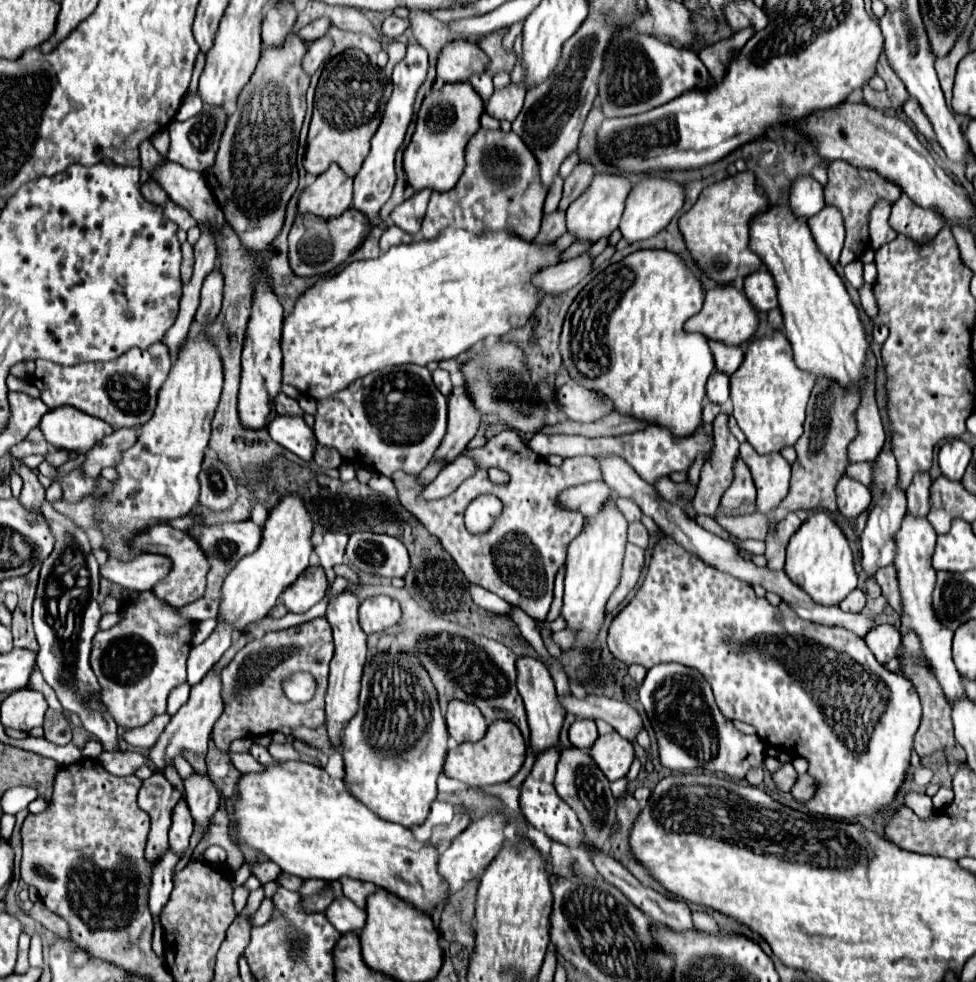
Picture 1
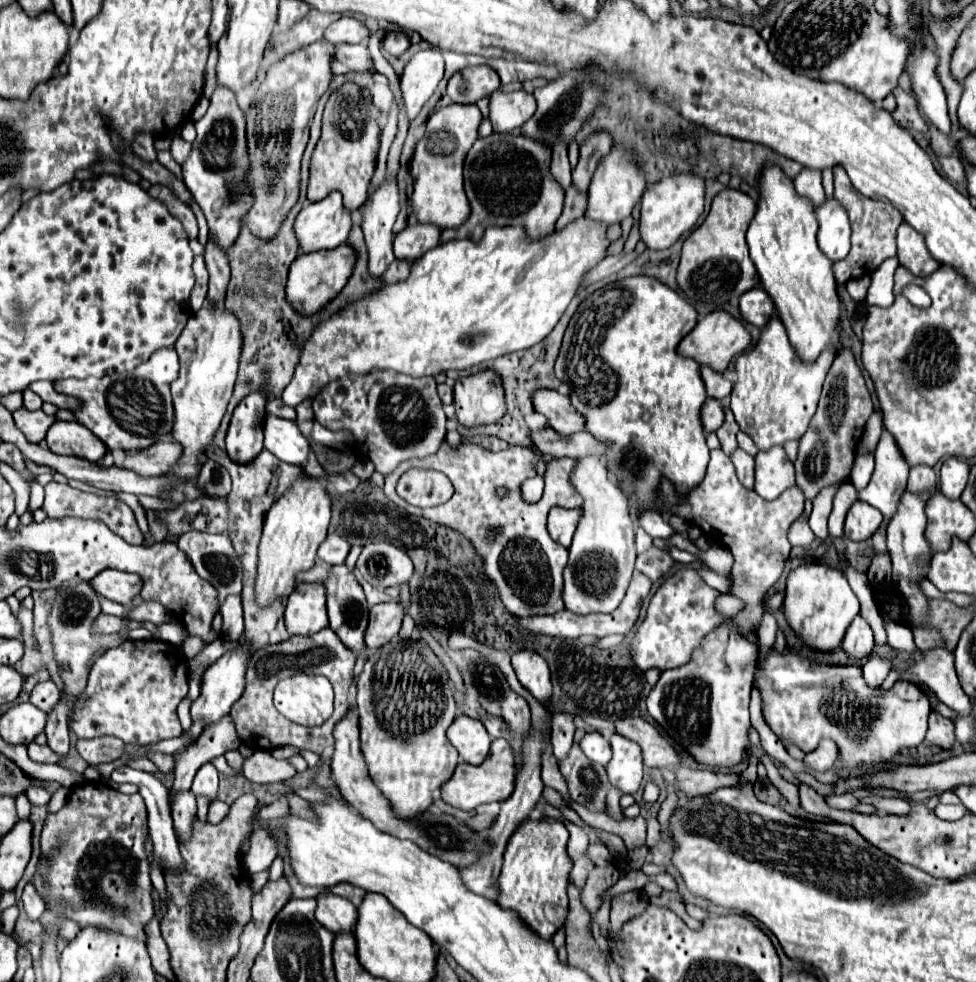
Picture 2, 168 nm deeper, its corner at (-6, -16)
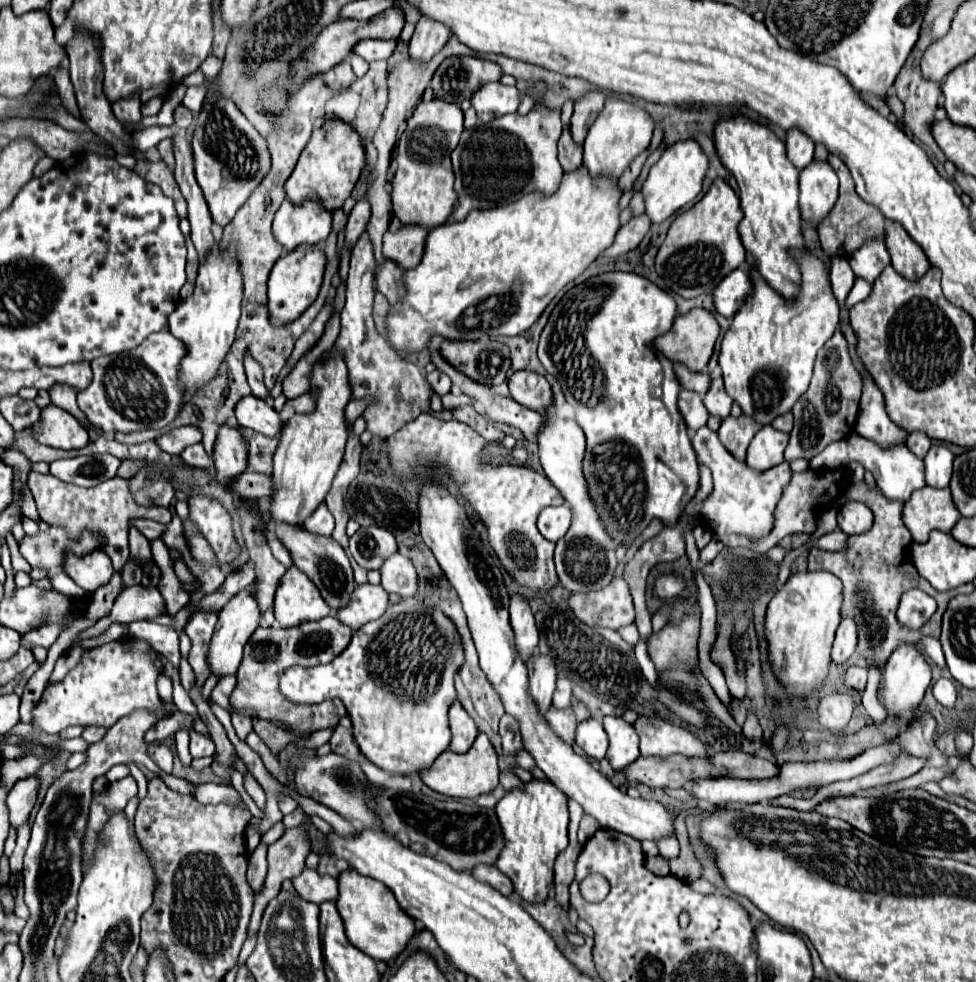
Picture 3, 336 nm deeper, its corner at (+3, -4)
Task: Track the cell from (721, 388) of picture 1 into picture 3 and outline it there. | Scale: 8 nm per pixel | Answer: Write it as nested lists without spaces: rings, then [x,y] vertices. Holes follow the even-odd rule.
[[[682,390],[678,396],[678,410],[688,426],[690,432],[696,432],[698,428],[706,426],[708,410],[702,404],[702,398],[690,390]]]

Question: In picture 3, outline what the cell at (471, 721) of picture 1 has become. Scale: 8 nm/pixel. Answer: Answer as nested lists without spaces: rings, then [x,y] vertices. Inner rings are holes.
[[[456,700],[450,706],[450,730],[452,730],[452,740],[450,740],[450,750],[456,754],[468,752],[472,742],[478,736],[478,728],[474,720],[466,714],[462,704]]]

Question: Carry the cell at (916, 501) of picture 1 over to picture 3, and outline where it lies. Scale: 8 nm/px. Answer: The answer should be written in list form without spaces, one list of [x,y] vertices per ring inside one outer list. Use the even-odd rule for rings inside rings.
[[[910,432],[906,444],[918,458],[924,458],[928,448],[932,446],[932,440],[926,436],[926,432]]]

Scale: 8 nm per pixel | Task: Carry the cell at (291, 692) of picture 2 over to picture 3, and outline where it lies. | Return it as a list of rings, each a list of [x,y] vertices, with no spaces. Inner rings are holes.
[[[402,598],[374,622],[352,634],[346,650],[330,664],[314,668],[290,668],[282,674],[282,694],[298,704],[316,704],[326,698],[340,698],[352,718],[354,740],[360,752],[378,768],[392,774],[420,772],[450,746],[448,708],[456,698],[454,674],[464,664],[464,646],[454,622],[440,610],[426,608],[418,598]]]

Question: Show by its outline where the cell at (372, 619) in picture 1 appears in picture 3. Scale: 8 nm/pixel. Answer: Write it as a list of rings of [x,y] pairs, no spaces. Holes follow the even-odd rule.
[[[358,584],[350,594],[350,604],[338,610],[338,618],[348,624],[352,630],[378,620],[388,608],[388,592],[376,584]]]

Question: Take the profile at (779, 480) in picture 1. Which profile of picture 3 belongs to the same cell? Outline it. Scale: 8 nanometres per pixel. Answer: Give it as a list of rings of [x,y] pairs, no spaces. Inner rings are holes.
[[[766,424],[762,430],[756,432],[754,440],[750,442],[746,462],[760,472],[778,466],[784,460],[784,448],[788,444],[788,438],[790,434],[780,432],[774,426]]]

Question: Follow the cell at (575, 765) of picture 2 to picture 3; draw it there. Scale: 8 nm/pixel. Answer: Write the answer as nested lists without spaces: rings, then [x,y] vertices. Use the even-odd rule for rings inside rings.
[[[550,708],[546,712],[546,720],[550,724],[550,728],[568,744],[574,742],[574,732],[576,732],[576,716],[574,716],[574,710],[572,708],[566,708],[566,710],[558,710],[558,708]]]

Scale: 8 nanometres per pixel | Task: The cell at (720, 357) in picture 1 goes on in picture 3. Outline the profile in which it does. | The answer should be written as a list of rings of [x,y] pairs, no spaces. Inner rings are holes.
[[[674,364],[674,374],[676,374],[676,378],[684,390],[692,390],[692,392],[698,392],[700,396],[704,396],[710,388],[710,376],[708,374],[690,372],[684,364]]]

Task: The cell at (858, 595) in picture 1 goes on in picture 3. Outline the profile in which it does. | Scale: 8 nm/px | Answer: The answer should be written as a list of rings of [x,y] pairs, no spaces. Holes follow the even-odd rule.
[[[844,618],[836,630],[832,646],[832,662],[844,664],[856,650],[856,642],[858,642],[858,626],[854,624],[852,618]]]

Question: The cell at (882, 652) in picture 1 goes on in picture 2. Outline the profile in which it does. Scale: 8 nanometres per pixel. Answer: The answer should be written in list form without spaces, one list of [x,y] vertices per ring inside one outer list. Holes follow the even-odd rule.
[[[869,656],[869,660],[863,666],[865,680],[871,682],[873,686],[879,686],[879,682],[883,682],[889,672],[891,672],[891,662],[883,656]]]

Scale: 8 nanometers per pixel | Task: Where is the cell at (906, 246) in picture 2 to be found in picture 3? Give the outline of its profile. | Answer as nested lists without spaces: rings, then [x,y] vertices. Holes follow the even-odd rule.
[[[894,222],[886,224],[886,246],[892,256],[892,266],[900,276],[904,276],[910,282],[920,280],[928,268],[930,262],[926,260],[926,254],[910,236],[906,236],[906,230]]]

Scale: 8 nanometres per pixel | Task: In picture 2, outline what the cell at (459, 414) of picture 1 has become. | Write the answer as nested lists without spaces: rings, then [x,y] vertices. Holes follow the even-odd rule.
[[[477,372],[455,384],[455,416],[461,426],[487,426],[503,414],[503,386],[495,372]]]

